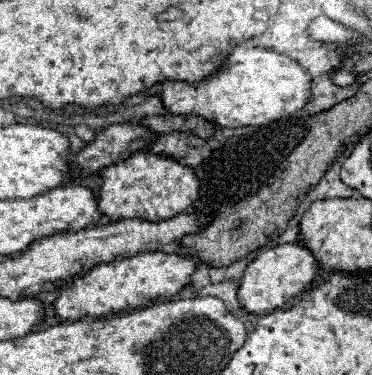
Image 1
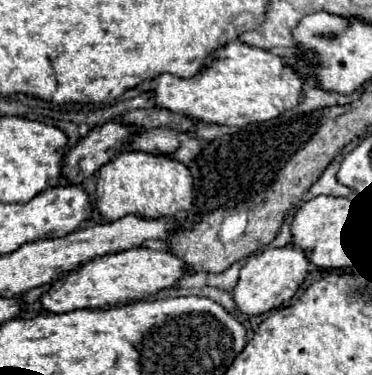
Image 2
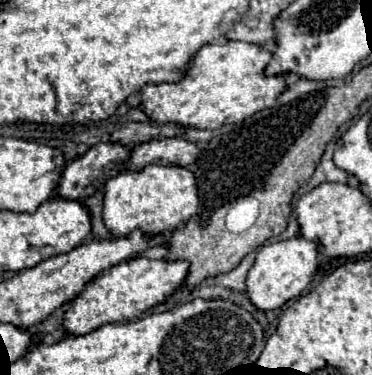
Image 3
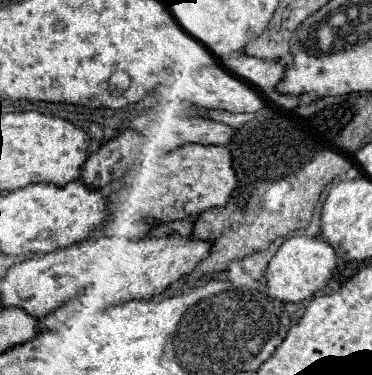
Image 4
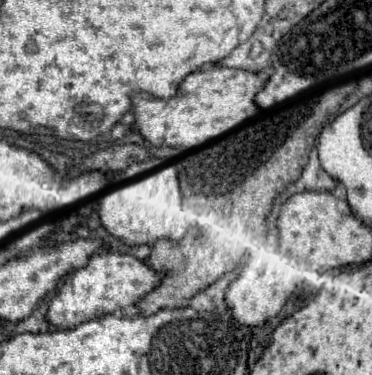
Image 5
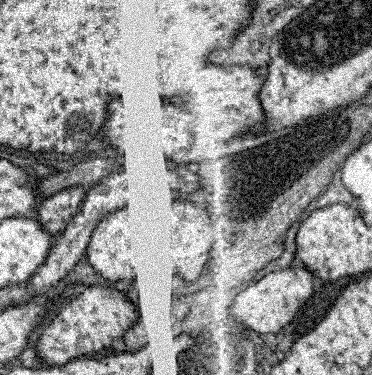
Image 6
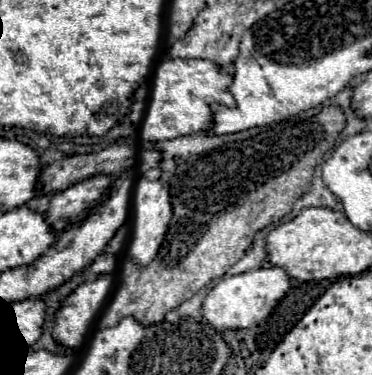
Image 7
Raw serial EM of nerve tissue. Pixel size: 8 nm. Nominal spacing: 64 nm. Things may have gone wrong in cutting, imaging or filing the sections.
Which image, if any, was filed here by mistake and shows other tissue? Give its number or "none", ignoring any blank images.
none

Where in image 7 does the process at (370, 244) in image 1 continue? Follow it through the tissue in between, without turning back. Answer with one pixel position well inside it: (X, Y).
(319, 245)

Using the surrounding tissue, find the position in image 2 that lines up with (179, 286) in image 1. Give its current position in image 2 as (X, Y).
(182, 282)

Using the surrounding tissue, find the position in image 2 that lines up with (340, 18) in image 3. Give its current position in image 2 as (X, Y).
(348, 39)

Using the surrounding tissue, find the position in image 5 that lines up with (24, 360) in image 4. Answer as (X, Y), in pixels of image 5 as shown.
(6, 362)

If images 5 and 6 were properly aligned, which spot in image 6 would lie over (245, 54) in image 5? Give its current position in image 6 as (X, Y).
(250, 46)

